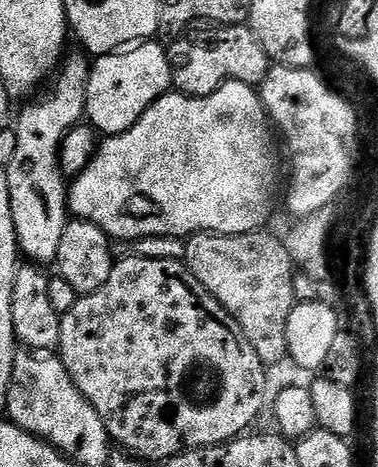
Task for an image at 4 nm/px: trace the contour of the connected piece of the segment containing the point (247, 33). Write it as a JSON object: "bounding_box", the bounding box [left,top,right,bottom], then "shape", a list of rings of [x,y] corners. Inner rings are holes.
{"bounding_box":[167,24,270,98],"shape":[[[204,24],[181,33],[177,38],[180,39],[173,46],[167,47],[172,85],[179,93],[188,94],[191,98],[204,98],[227,82],[259,84],[270,69],[268,53],[247,25]]]}

